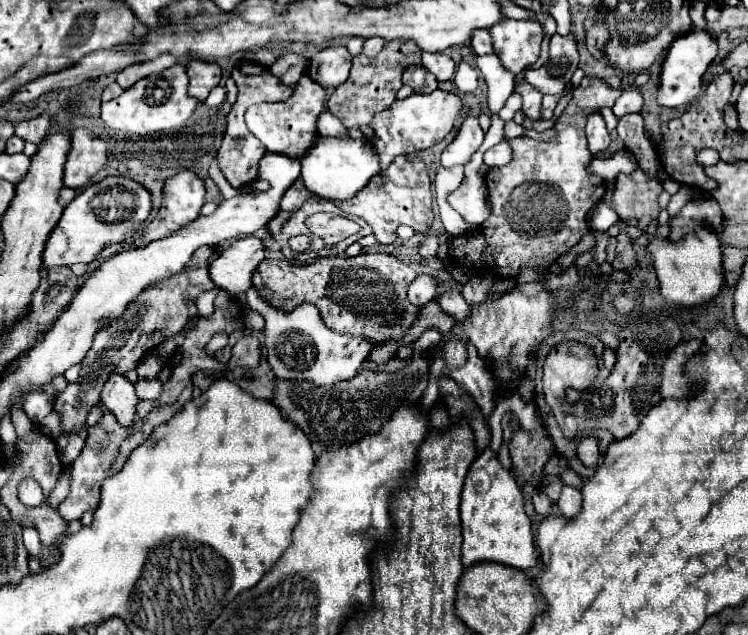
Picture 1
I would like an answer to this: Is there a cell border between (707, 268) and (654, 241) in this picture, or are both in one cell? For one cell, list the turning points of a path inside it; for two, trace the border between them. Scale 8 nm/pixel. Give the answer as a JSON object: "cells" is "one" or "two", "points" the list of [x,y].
{"cells":"one","points":[[681,258]]}

